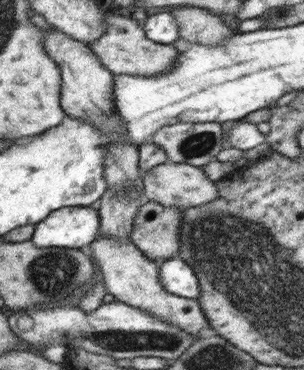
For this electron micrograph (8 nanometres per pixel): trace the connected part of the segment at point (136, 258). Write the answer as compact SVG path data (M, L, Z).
M100 235L87 250L98 261L106 291L112 294L116 301L145 309L148 313L169 321L188 333L193 333L198 339L203 335L204 337L214 335L213 325L206 317L200 300L170 293L161 280L160 265L146 257L146 254L134 244L133 239L114 240L114 238L104 238L104 235Z

